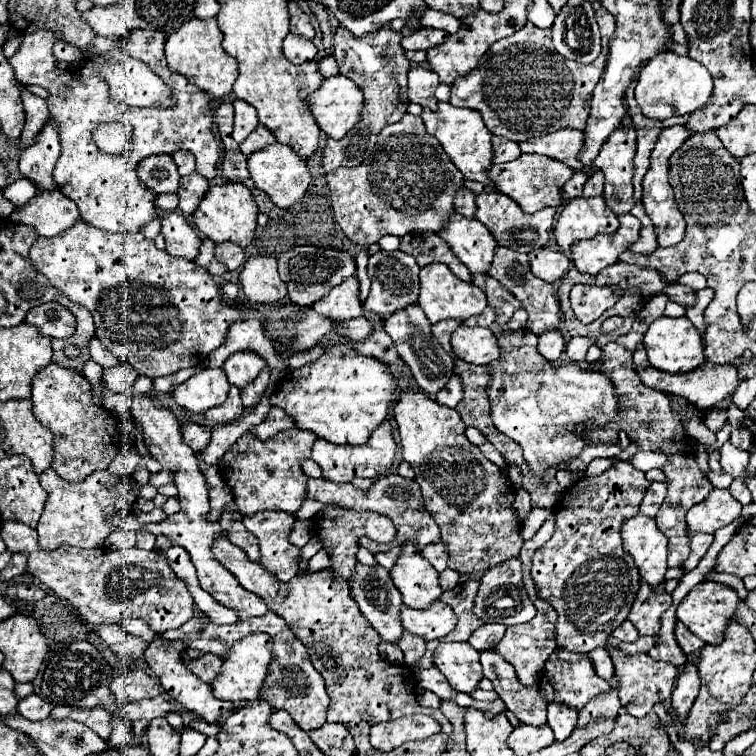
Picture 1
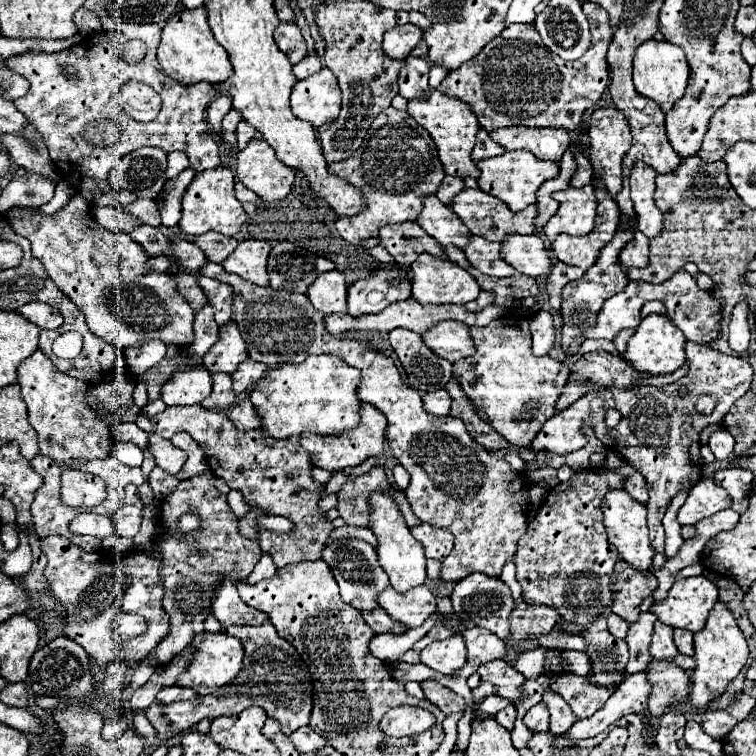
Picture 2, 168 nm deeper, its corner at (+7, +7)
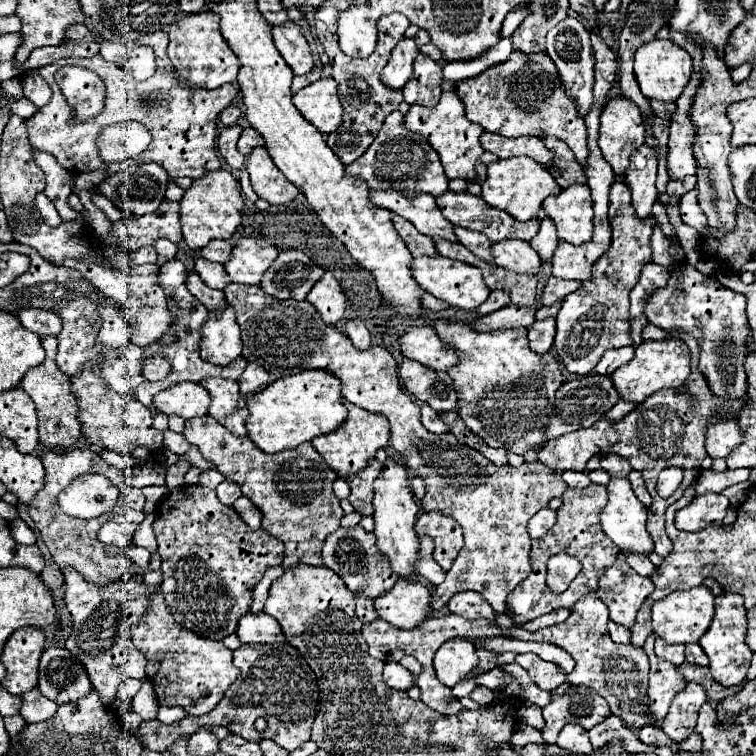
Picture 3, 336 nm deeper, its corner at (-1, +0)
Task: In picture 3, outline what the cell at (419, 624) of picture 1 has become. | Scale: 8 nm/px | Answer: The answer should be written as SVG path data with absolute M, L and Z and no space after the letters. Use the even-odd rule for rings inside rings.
M400 578L386 596L374 600L374 608L382 620L396 628L416 628L428 618L430 600L424 584Z

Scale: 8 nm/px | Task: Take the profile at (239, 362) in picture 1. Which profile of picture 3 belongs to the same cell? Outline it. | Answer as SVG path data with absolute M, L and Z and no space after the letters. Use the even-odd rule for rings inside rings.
M228 306L226 312L210 312L210 320L202 326L200 356L216 366L228 366L242 356L242 340L234 308Z

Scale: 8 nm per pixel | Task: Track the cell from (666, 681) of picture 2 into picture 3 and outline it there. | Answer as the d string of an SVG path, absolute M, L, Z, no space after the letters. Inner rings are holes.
M688 682L686 688L674 696L670 710L662 722L662 730L666 732L666 736L678 742L686 740L694 732L698 710L704 702L706 702L704 686Z

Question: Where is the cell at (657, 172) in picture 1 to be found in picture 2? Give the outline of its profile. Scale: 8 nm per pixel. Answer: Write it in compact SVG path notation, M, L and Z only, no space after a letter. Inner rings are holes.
M636 161L630 173L630 199L638 217L638 229L648 237L656 237L662 231L662 213L654 203L654 179L656 173L642 161Z

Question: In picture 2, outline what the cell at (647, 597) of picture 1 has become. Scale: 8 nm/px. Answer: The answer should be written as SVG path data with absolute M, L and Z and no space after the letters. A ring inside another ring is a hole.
M620 559L614 567L612 577L614 603L610 605L610 611L628 623L638 621L642 599L652 595L656 587L658 581L650 571L642 573L640 569L634 569L632 565L626 565L626 561Z

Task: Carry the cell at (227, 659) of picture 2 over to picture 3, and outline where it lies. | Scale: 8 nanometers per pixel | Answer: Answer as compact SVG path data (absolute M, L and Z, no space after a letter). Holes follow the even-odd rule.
M162 592L152 596L150 612L128 631L128 640L134 642L138 654L148 658L146 678L154 686L160 706L182 706L192 716L208 714L224 696L226 688L238 678L238 668L232 662L232 650L218 640L202 638L178 626L164 604Z

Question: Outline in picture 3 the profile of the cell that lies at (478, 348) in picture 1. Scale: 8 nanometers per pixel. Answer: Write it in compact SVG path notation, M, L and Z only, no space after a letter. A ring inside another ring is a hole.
M414 326L400 338L400 350L406 358L436 370L448 370L460 362L458 350L442 342L432 326Z

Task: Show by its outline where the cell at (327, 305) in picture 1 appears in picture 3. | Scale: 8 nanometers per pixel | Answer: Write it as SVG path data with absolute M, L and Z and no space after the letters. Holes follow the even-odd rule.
M326 272L326 276L314 284L308 294L308 302L320 312L326 324L336 324L346 310L346 296L332 272Z

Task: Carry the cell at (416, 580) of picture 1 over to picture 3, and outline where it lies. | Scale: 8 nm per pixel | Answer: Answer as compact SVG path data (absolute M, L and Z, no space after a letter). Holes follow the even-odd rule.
M388 458L382 468L382 474L374 480L374 524L376 524L374 536L378 550L388 558L392 572L406 580L416 580L420 540L414 532L414 522L418 518L418 512L420 508L412 496L406 468Z

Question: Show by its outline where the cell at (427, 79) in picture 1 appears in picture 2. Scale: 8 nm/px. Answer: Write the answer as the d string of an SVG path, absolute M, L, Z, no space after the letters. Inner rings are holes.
M406 57L404 67L400 69L398 75L398 85L400 85L400 95L404 99L428 99L432 89L428 85L428 71L430 65L422 57Z

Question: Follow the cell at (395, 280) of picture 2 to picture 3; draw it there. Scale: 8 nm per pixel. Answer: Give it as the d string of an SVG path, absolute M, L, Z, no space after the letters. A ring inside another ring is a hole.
M354 318L354 320L348 320L346 326L344 326L344 332L348 334L348 338L352 340L352 344L360 350L366 350L370 348L370 332L366 328L366 324L360 320L360 318Z

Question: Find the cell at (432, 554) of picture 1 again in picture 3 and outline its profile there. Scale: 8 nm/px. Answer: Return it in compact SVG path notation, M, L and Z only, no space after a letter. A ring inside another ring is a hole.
M424 512L416 520L416 532L426 534L434 542L434 560L444 568L450 570L452 562L456 560L462 548L462 530L456 520L450 520L442 512Z

